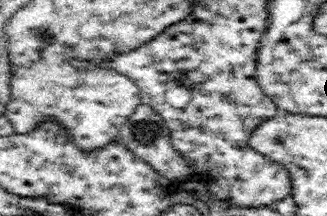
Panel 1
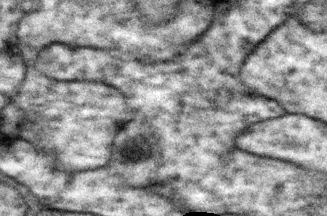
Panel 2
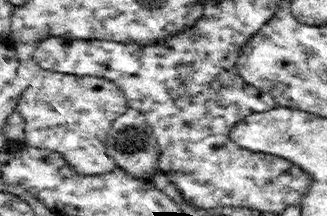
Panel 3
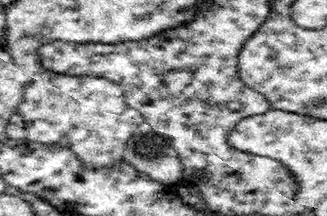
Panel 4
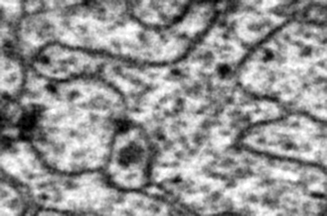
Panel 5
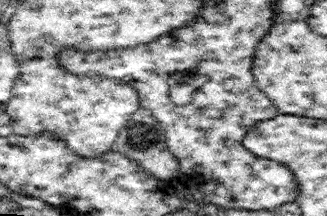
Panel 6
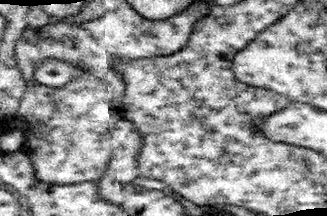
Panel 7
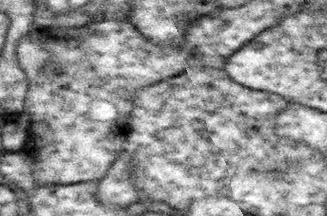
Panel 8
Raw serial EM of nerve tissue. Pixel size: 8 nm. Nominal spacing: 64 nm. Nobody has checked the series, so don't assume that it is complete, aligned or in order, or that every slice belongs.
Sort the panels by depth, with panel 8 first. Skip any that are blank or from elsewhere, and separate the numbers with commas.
8, 7, 5, 2, 3, 4, 6, 1

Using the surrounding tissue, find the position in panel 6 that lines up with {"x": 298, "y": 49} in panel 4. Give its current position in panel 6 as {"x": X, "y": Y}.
{"x": 308, "y": 53}

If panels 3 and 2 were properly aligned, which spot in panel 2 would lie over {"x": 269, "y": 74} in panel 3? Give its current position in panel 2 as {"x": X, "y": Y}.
{"x": 276, "y": 81}

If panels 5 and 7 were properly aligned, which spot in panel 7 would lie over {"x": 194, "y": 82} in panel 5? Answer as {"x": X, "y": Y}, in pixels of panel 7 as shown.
{"x": 193, "y": 71}

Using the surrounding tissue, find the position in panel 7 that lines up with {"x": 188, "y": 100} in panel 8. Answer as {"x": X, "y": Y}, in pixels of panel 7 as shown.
{"x": 183, "y": 79}

